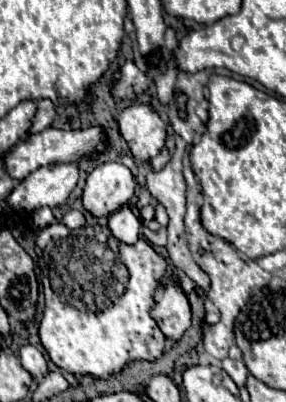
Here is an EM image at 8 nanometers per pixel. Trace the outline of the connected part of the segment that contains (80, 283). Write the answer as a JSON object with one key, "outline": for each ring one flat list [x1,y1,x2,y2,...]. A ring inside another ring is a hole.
{"outline":[[53,223,53,225,47,225,45,229,41,229,41,231,35,235,35,247,39,247,39,251,41,251,41,265,43,265,43,267,49,267,47,279,43,281,43,289,45,289,45,291,43,291,43,293,45,293,45,309,43,309,43,317,41,317,41,323,39,323,39,339,41,339,43,347,45,347,45,351,49,353,51,361,53,361,57,367,61,367,61,369,65,369,65,371,69,371,69,373,73,373,73,375,91,373,93,377,103,377,103,379,107,379,109,375,121,371,121,369,127,365,129,359,155,361,157,357,163,355,165,335,161,333,161,329,157,327,157,323,155,323,153,317,149,315,149,307,153,307,153,303,155,303,155,287,157,287,159,279,165,275,165,261,153,251,153,247,151,247,147,241,139,239,135,245,127,245,127,243,121,243,119,239,115,239,107,227,99,227,99,225,89,227,89,225,87,225,87,227,81,227,81,229,69,229,69,227,65,227,63,223],[109,243,115,243,117,249,111,249]]}

